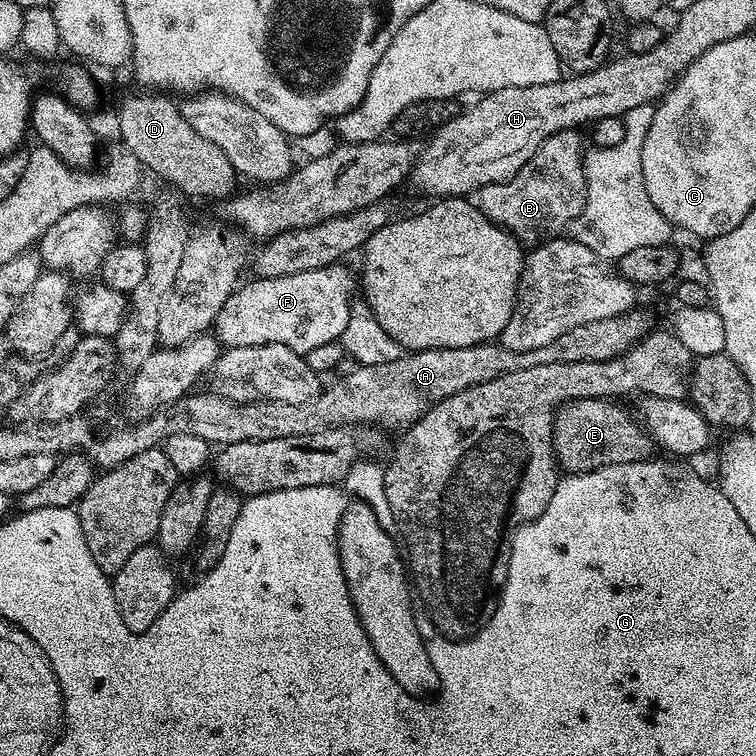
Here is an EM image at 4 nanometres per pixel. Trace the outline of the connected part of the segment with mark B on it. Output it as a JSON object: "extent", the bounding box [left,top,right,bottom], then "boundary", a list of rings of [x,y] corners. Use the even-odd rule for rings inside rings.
{"extent":[478,130,588,246],"boundary":[[[576,130],[555,132],[510,178],[501,184],[491,184],[480,189],[478,207],[490,222],[505,228],[524,246],[539,246],[545,240],[561,235],[564,227],[571,225],[584,209],[588,183],[584,177],[585,145],[580,145],[581,133]]]}

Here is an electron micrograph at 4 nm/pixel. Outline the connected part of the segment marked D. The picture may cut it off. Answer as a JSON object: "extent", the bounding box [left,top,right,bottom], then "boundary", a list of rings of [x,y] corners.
{"extent":[115,90,238,200],"boundary":[[[136,90],[120,104],[115,113],[120,123],[120,139],[123,147],[131,152],[140,165],[156,176],[161,176],[173,189],[185,197],[205,196],[216,200],[224,196],[238,181],[237,172],[226,158],[226,154],[195,132],[179,107],[171,104],[164,94],[153,94],[148,90]]]}

